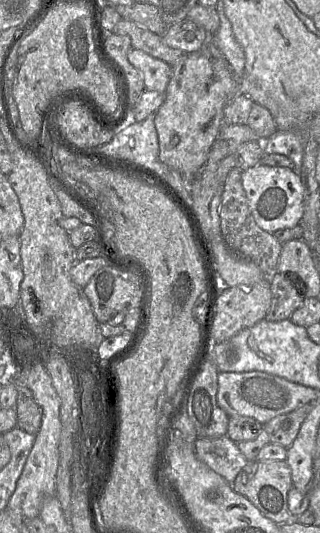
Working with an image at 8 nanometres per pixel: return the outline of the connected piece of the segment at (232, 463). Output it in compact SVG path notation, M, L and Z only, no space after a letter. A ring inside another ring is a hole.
M227 435L218 438L198 437L194 445L197 458L231 485L248 463L237 443Z

